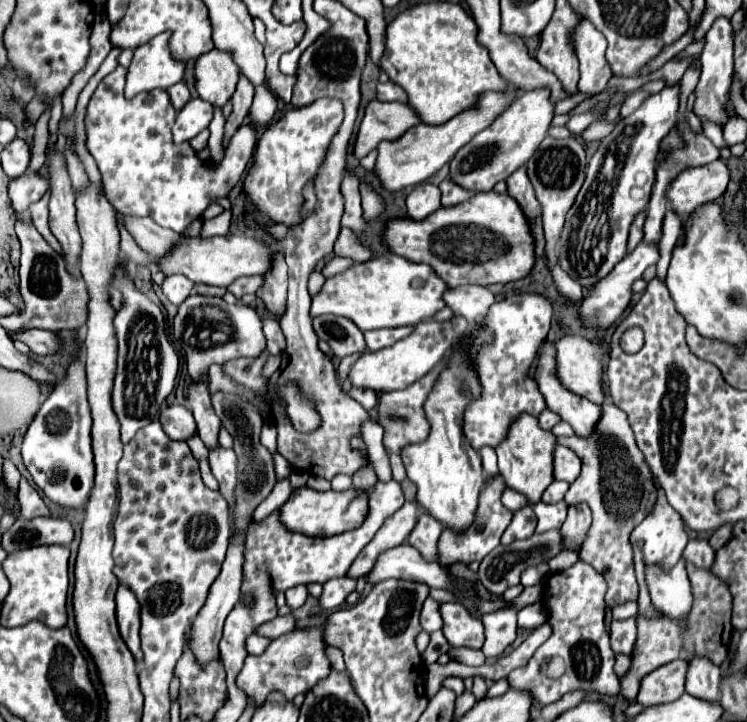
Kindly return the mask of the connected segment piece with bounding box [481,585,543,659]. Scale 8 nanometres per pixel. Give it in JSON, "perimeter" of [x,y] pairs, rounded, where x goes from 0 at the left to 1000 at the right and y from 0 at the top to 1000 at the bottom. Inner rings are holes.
{"perimeter":[[[724,810],[703,813],[703,819],[692,830],[681,832],[679,841],[644,852],[644,860],[649,866],[649,882],[652,882],[644,902],[649,904],[652,913],[665,913],[679,902],[679,896],[692,882],[692,849],[700,841],[722,832],[724,821],[727,821]]]}

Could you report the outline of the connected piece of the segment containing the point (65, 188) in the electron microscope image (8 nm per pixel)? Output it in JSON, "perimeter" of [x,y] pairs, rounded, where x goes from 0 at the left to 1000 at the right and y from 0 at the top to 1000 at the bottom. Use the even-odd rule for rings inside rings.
{"perimeter":[[[74,209],[68,215],[68,278],[66,278],[66,314],[84,345],[84,359],[95,381],[106,378],[108,325],[100,309],[100,270],[90,242],[87,223]]]}

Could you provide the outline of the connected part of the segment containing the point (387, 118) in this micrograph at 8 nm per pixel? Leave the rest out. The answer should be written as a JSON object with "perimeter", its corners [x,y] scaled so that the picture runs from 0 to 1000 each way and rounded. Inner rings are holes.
{"perimeter":[[[505,137],[497,140],[489,151],[489,162],[481,176],[475,215],[481,220],[489,217],[494,209],[505,206],[510,195],[529,195],[558,170],[561,159],[545,143],[513,143]]]}

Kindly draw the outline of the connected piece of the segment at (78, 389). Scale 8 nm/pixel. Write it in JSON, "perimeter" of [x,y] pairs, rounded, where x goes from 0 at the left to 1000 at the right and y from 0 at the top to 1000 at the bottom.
{"perimeter":[[[106,489],[95,492],[87,525],[82,525],[50,578],[39,589],[31,611],[31,641],[47,672],[76,699],[108,705],[116,699],[127,666],[127,641],[122,625],[122,569],[116,555],[114,500]]]}

